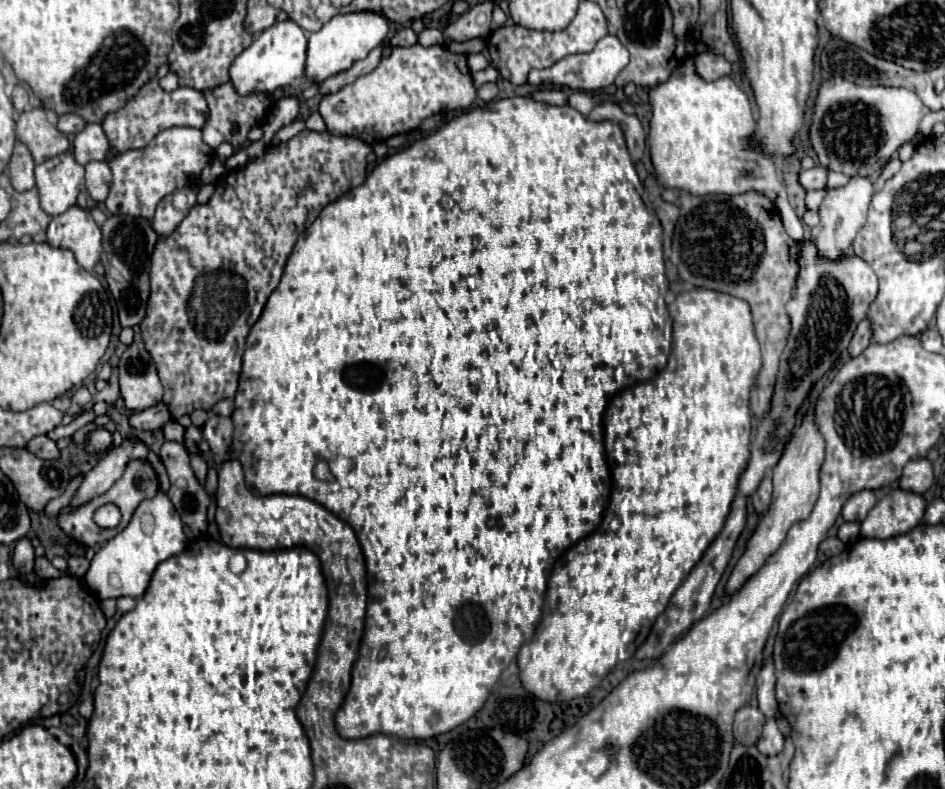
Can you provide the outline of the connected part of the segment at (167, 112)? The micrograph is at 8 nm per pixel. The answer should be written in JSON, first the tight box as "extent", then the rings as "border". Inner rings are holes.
{"extent":[103,78,209,152],"border":[[[157,78],[149,80],[125,108],[109,114],[103,120],[103,130],[111,142],[113,152],[125,152],[133,148],[145,148],[161,130],[173,128],[173,126],[189,126],[189,128],[203,128],[209,118],[209,108],[205,102],[205,94],[193,88],[177,88],[173,92],[165,92]]]}

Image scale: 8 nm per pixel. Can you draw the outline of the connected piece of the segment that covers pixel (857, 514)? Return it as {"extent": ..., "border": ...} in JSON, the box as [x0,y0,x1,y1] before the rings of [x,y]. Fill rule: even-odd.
{"extent":[843,490,877,522],"border":[[[861,490],[855,492],[853,496],[849,496],[849,500],[843,504],[843,518],[847,522],[861,522],[865,520],[867,512],[875,506],[877,498],[873,494],[873,490]]]}

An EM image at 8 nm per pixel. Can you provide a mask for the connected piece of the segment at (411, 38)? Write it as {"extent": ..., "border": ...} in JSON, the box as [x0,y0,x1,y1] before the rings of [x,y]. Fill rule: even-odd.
{"extent":[389,28,417,46],"border":[[[411,28],[399,30],[399,32],[389,40],[391,46],[413,46],[415,42],[417,42],[417,34],[415,34]]]}

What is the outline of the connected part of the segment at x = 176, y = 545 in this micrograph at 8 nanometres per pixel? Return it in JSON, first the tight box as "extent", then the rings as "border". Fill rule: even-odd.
{"extent":[85,492,185,598],"border":[[[157,492],[153,498],[143,500],[133,514],[131,522],[113,538],[107,546],[103,546],[85,574],[87,586],[99,594],[99,598],[119,598],[131,596],[139,598],[149,586],[149,580],[159,562],[183,552],[185,548],[185,530],[179,512],[173,508],[171,500],[165,492]]]}

